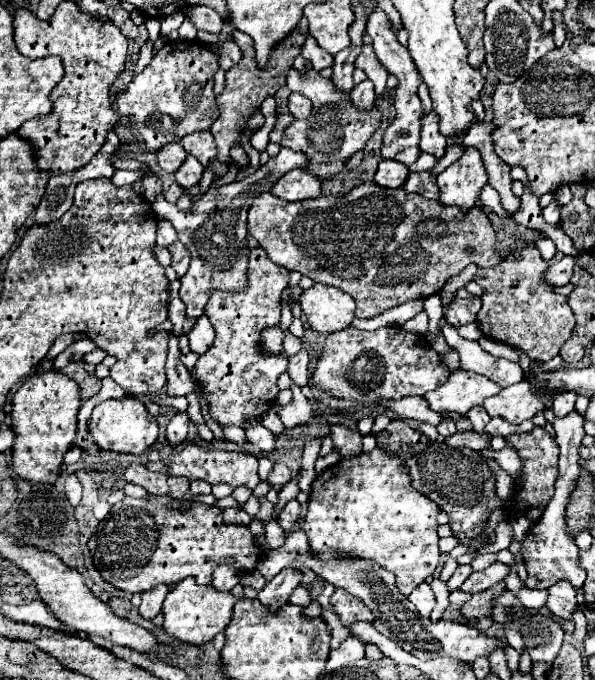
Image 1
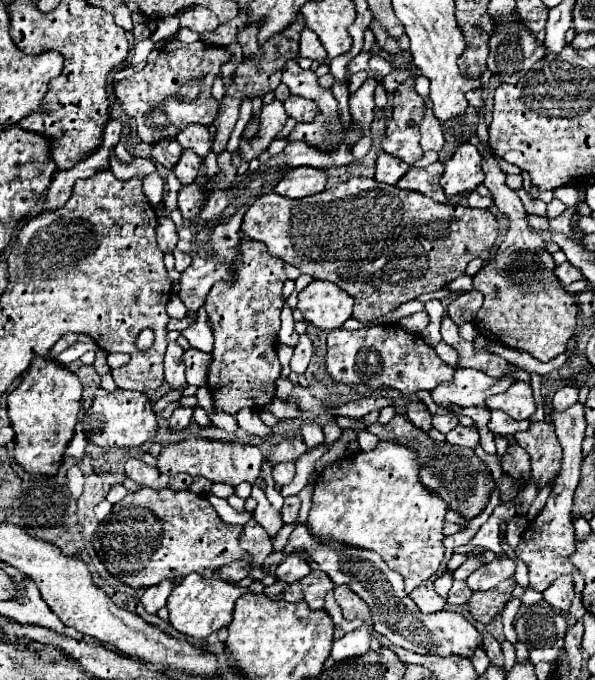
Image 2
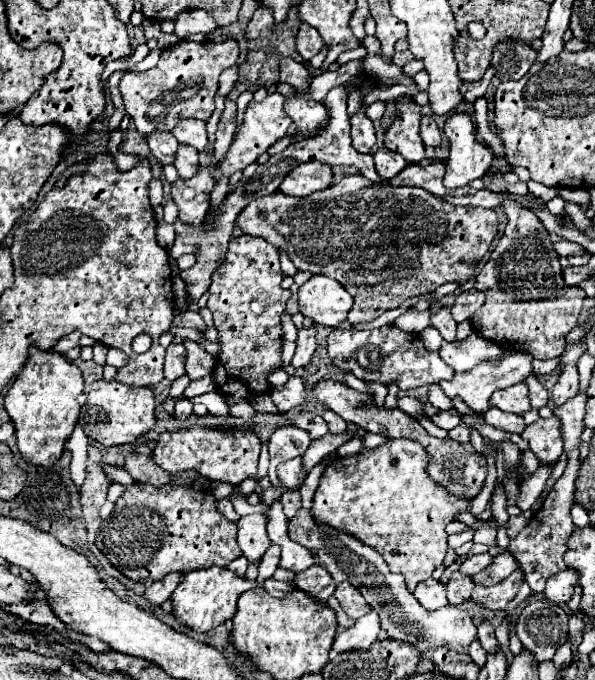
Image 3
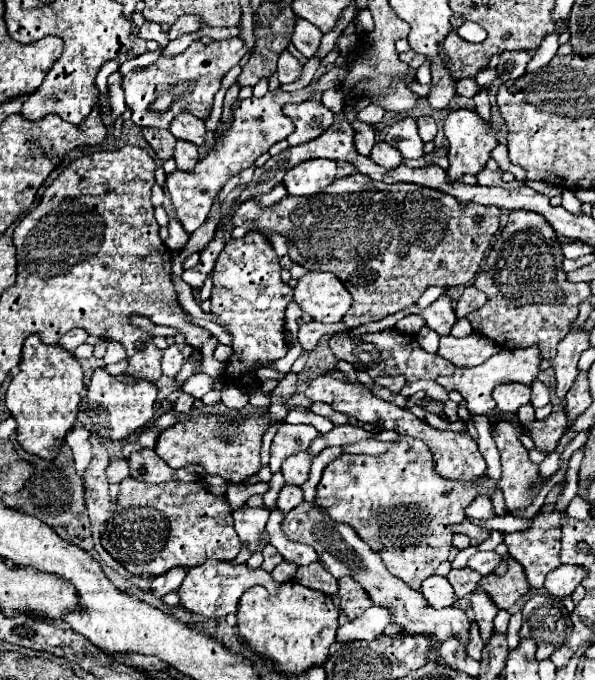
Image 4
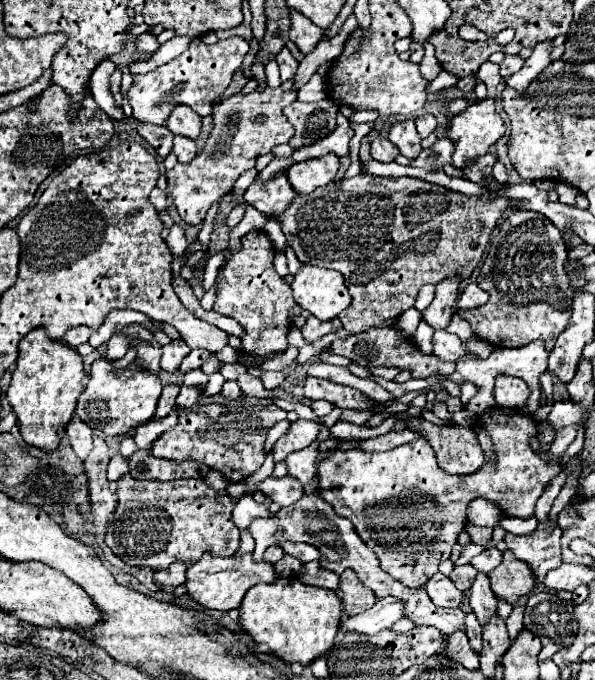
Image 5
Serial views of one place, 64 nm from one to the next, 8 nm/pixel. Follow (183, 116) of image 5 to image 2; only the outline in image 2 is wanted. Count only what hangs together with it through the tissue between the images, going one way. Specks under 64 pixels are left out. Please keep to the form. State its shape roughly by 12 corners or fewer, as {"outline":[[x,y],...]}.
{"outline":[[188,124],[176,140],[182,148],[206,156],[210,134],[202,124]]}

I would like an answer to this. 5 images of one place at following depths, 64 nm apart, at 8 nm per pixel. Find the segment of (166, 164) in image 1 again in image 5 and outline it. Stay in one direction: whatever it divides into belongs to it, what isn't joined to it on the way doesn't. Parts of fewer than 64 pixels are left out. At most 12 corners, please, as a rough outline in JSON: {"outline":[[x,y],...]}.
{"outline":[[138,122],[136,132],[164,158],[174,134],[166,126]]}

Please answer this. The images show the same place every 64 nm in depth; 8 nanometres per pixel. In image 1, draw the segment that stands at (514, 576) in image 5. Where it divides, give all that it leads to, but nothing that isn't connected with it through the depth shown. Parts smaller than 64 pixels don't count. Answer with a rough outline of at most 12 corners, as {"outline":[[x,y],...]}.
{"outline":[[504,582],[472,594],[460,608],[470,626],[488,630],[492,606],[506,590]]}

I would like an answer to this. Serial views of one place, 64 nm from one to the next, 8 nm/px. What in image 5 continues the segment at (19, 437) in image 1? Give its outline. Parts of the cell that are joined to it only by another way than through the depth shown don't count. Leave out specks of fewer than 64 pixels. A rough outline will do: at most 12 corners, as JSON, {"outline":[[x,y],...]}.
{"outline":[[34,328],[8,402],[26,444],[56,450],[84,390],[82,356]]}

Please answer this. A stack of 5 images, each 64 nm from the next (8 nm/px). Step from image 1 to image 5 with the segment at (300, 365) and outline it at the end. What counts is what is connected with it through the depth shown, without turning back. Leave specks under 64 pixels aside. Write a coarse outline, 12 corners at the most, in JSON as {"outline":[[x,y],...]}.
{"outline":[[310,316],[302,334],[308,342],[342,328],[338,318],[322,322]]}

